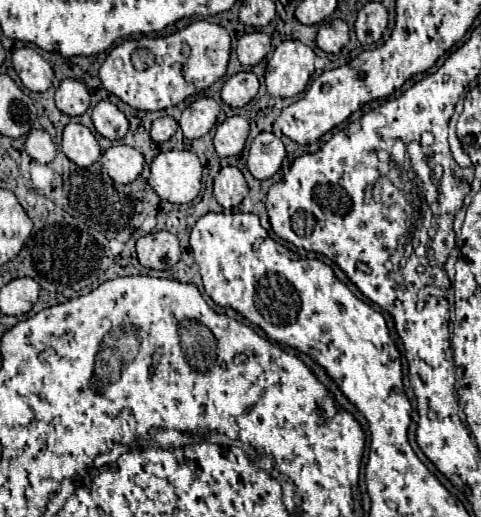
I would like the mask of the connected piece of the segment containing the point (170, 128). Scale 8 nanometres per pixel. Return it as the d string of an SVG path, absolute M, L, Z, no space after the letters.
M166 115L166 117L160 117L160 119L156 119L156 121L152 123L150 137L152 137L152 141L162 143L162 141L168 141L168 139L170 139L170 137L176 133L176 129L178 129L176 119Z

